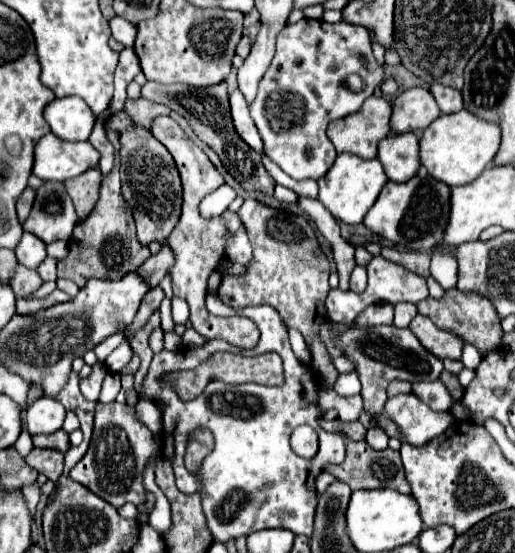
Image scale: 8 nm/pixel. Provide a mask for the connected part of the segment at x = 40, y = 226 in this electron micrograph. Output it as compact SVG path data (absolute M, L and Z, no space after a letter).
M46 182L36 192L30 216L22 224L26 232L38 236L44 244L68 240L78 222L72 200L62 182Z

